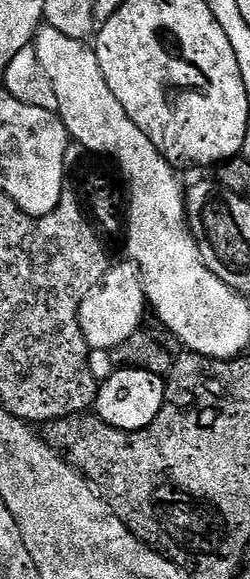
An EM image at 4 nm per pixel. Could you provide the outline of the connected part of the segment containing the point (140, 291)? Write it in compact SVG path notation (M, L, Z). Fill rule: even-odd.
M125 262L117 268L116 265L109 267L99 286L80 303L80 329L89 349L114 349L126 342L126 338L141 331L146 320L144 308L146 312L144 284L140 281L140 272L136 265Z

